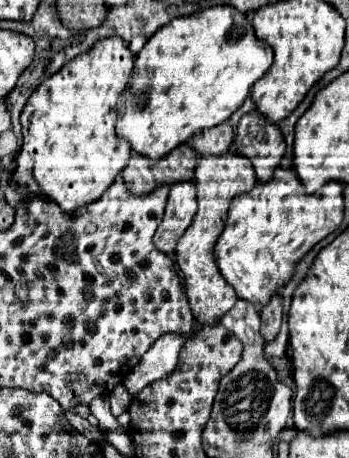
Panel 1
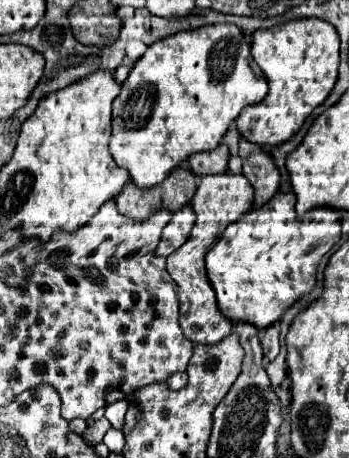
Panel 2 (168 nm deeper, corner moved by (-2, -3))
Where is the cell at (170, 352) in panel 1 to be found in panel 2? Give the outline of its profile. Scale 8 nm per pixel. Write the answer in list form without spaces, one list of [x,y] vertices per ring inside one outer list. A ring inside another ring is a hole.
[[[173,372],[171,376],[167,376],[165,384],[167,384],[167,388],[171,388],[171,390],[181,390],[181,388],[185,388],[185,384],[187,384],[187,376],[185,376],[185,372]]]

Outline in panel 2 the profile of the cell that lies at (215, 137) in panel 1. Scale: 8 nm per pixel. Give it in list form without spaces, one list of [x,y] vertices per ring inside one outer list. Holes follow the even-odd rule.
[[[219,144],[211,152],[195,152],[189,158],[189,166],[195,174],[217,174],[225,172],[229,162],[229,148],[225,144]]]

